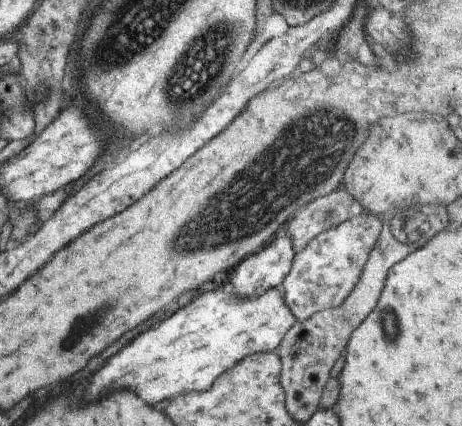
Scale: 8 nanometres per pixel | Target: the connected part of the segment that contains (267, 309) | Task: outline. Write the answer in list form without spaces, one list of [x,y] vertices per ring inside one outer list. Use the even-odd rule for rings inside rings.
[[[231,284],[200,292],[190,302],[161,320],[157,328],[145,330],[125,348],[113,354],[87,382],[81,404],[93,404],[115,390],[131,390],[147,406],[173,394],[209,390],[215,378],[254,352],[275,349],[296,320],[289,307],[269,289],[256,297],[234,295]]]

